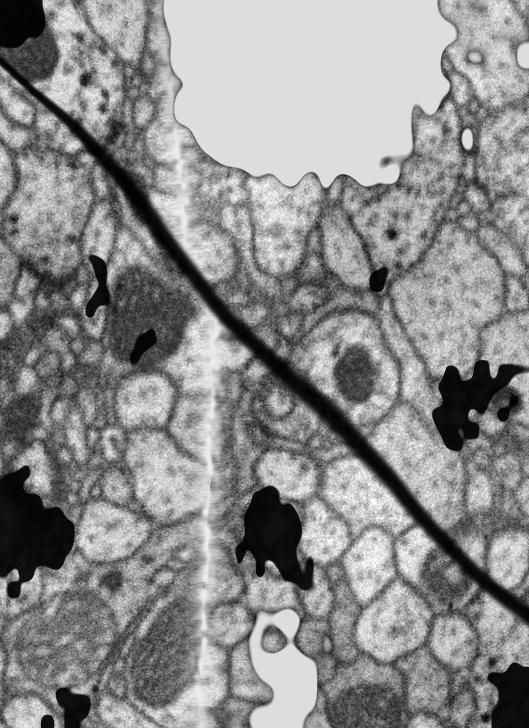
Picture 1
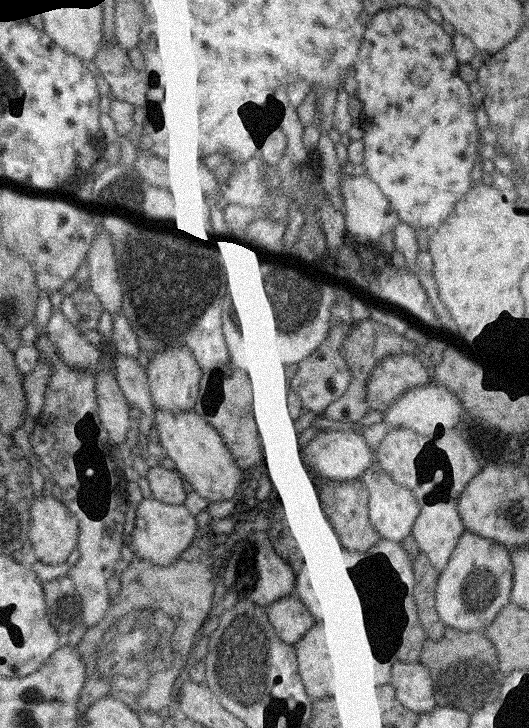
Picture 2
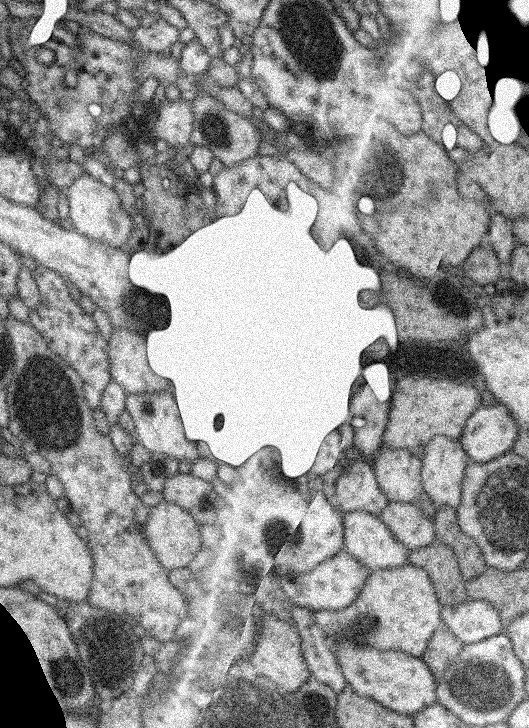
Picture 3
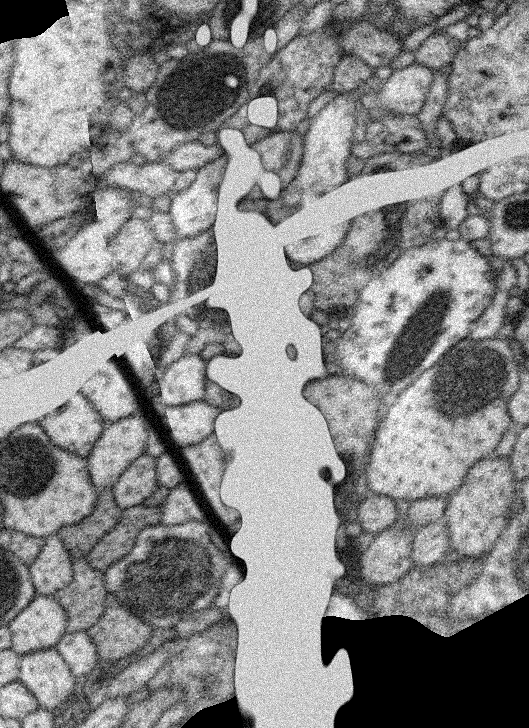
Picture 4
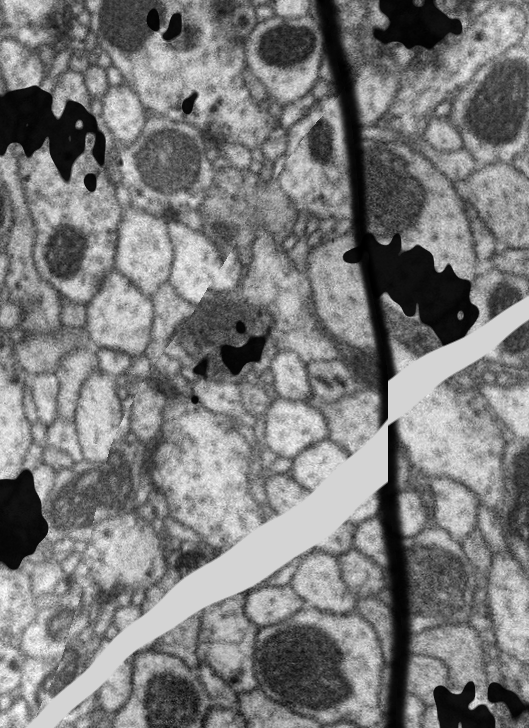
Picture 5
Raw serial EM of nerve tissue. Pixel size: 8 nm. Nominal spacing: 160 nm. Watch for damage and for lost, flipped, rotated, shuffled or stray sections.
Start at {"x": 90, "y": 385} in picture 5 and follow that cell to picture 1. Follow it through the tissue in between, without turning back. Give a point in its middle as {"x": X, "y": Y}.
{"x": 107, "y": 533}

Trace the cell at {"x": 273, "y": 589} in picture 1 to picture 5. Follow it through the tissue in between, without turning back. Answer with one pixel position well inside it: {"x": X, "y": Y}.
{"x": 317, "y": 580}

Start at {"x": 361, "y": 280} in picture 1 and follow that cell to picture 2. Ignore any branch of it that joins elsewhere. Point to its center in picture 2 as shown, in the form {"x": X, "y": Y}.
{"x": 370, "y": 216}

